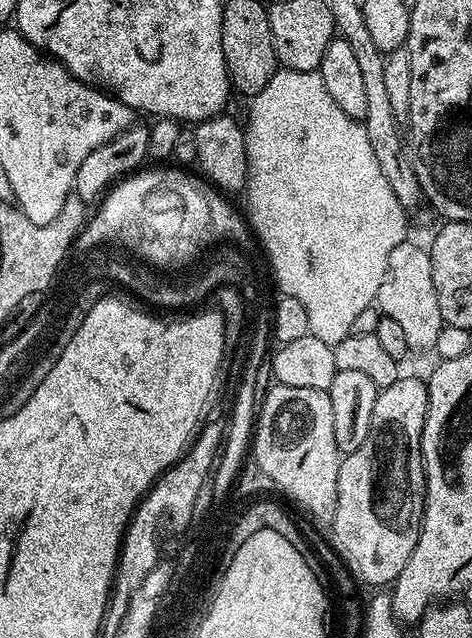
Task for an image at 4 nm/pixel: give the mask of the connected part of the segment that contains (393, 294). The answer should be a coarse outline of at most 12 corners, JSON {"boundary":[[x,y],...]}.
{"boundary":[[406,239],[387,257],[375,303],[429,353],[445,324],[430,255]]}

